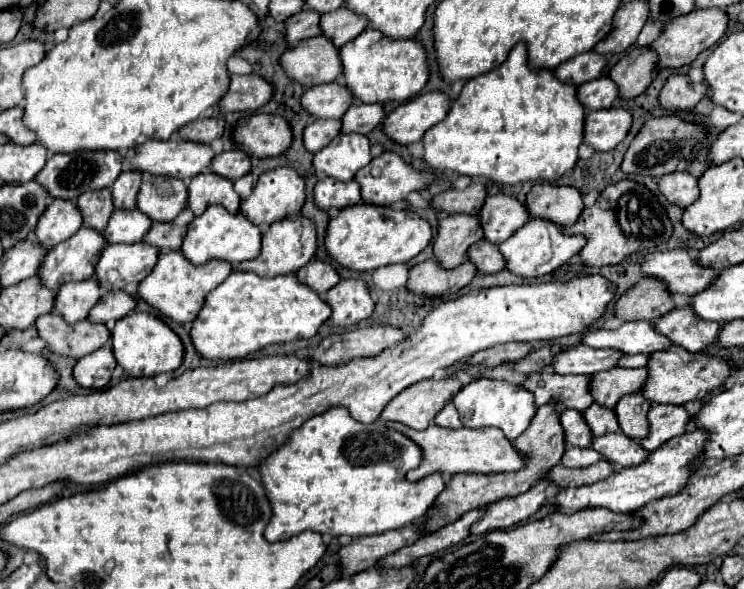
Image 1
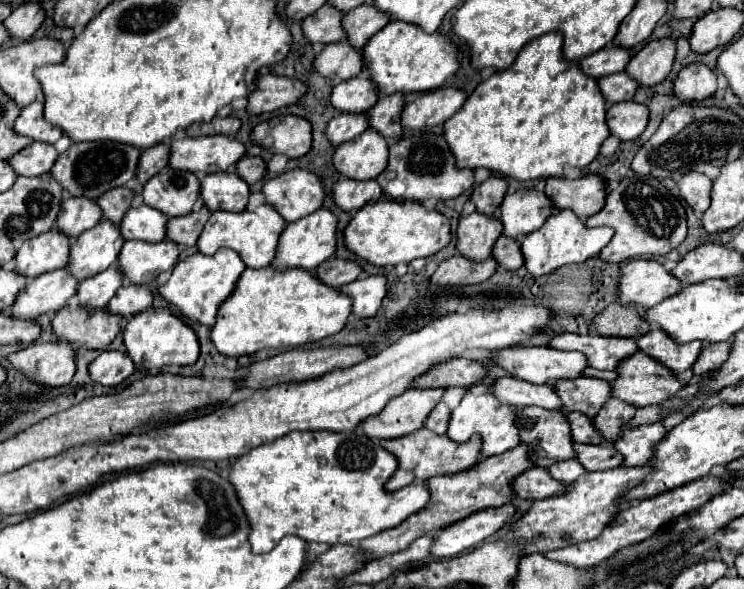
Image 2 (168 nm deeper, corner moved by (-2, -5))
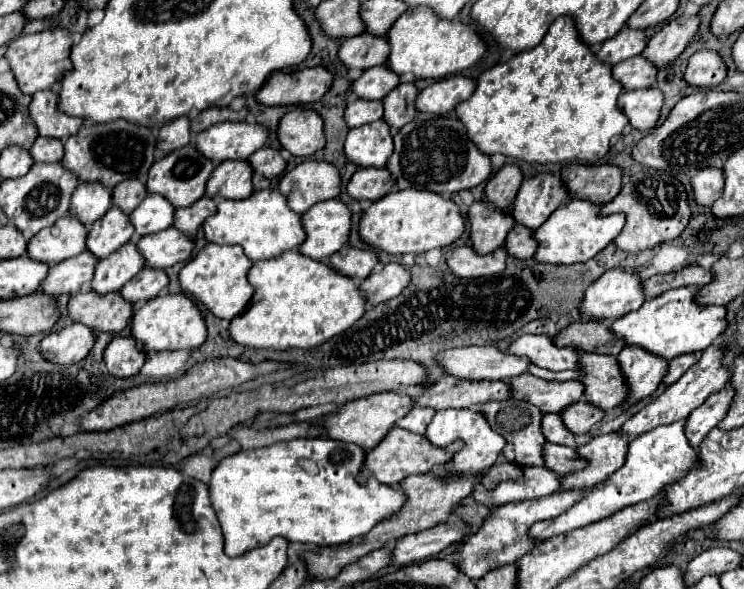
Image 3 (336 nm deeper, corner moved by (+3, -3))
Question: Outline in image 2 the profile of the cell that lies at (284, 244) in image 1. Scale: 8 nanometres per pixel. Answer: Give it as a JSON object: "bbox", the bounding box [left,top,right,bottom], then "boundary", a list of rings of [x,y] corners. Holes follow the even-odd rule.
{"bbox":[272,209,336,271],"boundary":[[[318,209],[308,217],[302,217],[300,221],[294,221],[286,225],[286,229],[280,235],[278,241],[278,253],[272,261],[276,269],[292,269],[302,267],[314,271],[322,261],[326,261],[336,251],[336,217],[328,209]]]}

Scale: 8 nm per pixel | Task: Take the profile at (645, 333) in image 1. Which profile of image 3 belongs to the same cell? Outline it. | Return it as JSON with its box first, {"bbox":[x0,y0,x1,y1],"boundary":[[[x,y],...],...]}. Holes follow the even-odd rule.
{"bbox":[507,335,579,371],"boundary":[[[521,335],[509,345],[507,353],[527,357],[533,365],[549,371],[575,369],[579,361],[579,353],[575,349],[561,349],[553,345],[553,339],[547,335]]]}

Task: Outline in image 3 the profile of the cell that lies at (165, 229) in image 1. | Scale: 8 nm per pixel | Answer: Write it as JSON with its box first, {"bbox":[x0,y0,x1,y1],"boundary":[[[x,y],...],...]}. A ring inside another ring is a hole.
{"bbox":[175,197,217,235],"boundary":[[[201,197],[199,201],[195,201],[189,207],[179,207],[175,211],[175,227],[181,229],[183,233],[195,235],[199,231],[199,227],[205,223],[207,217],[211,217],[213,213],[217,213],[217,205],[211,197]]]}

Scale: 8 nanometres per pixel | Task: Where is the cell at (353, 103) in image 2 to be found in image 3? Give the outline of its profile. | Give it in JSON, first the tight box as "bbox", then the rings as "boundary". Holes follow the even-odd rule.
{"bbox":[353,65,399,99],"boundary":[[[377,65],[367,69],[355,83],[353,93],[361,99],[383,99],[399,85],[399,75],[387,69],[385,65]]]}

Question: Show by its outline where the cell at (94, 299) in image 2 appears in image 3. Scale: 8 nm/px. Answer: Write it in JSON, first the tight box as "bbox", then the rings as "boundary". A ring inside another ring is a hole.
{"bbox":[93,233,145,293],"boundary":[[[137,233],[125,247],[117,249],[111,257],[105,257],[97,263],[95,277],[93,277],[93,291],[97,293],[111,293],[121,289],[129,279],[133,279],[143,267],[145,259],[137,251]]]}

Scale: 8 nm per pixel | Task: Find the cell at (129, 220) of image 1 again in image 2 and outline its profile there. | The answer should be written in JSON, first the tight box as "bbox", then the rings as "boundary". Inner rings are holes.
{"bbox":[120,203,166,243],"boundary":[[[144,203],[138,207],[130,207],[120,223],[120,233],[126,241],[146,241],[156,243],[164,239],[166,233],[166,215],[156,209],[146,207]]]}

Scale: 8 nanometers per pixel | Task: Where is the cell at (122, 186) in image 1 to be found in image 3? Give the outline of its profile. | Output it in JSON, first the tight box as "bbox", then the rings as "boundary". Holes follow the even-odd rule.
{"bbox":[157,117,189,153],"boundary":[[[177,117],[167,125],[161,125],[157,135],[157,147],[161,149],[161,153],[171,153],[173,149],[185,147],[189,143],[189,135],[189,117]]]}

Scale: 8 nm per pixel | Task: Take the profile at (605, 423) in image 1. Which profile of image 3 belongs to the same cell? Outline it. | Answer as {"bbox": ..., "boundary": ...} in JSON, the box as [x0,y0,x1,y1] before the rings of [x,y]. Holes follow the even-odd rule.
{"bbox":[541,413,577,447],"boundary":[[[547,413],[541,417],[541,429],[543,435],[549,443],[557,443],[557,445],[567,445],[567,447],[577,447],[575,443],[575,435],[569,433],[569,429],[565,429],[561,417],[557,413]]]}

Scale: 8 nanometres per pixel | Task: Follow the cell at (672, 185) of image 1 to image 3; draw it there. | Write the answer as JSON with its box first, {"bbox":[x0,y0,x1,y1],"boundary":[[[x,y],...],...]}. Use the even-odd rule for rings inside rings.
{"bbox":[693,167,725,205],"boundary":[[[705,167],[701,169],[693,179],[693,193],[695,193],[695,201],[699,205],[713,205],[725,187],[725,177],[723,177],[723,169],[717,167]]]}

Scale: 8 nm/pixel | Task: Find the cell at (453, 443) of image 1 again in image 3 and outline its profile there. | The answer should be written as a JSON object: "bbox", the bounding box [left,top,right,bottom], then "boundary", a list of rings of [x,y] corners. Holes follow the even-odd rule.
{"bbox":[359,427,463,485],"boundary":[[[393,427],[385,437],[383,441],[371,449],[367,455],[365,455],[365,461],[363,461],[363,471],[359,473],[359,481],[361,479],[367,479],[369,475],[373,475],[379,483],[383,485],[397,485],[401,483],[405,477],[409,475],[421,475],[421,473],[429,473],[431,467],[435,465],[443,465],[443,461],[449,461],[453,457],[453,453],[457,449],[461,449],[463,443],[457,441],[449,447],[435,447],[435,445],[429,445],[429,441],[423,437],[423,435],[415,435],[407,429],[401,429],[401,427]]]}

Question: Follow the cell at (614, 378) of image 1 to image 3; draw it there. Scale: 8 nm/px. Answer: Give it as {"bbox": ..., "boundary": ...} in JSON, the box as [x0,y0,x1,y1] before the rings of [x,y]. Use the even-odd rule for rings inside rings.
{"bbox":[507,373,583,413],"boundary":[[[525,373],[511,377],[507,383],[513,393],[513,399],[529,401],[531,405],[539,407],[541,413],[559,413],[561,409],[583,397],[583,385],[575,379],[559,383],[537,379]]]}

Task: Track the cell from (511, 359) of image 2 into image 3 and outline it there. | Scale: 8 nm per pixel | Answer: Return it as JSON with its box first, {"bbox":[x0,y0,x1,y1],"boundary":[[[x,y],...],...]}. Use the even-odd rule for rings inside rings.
{"bbox":[435,347,529,381],"boundary":[[[461,347],[437,353],[435,361],[447,375],[469,381],[505,381],[525,373],[529,361],[525,357],[509,357],[495,347]]]}

